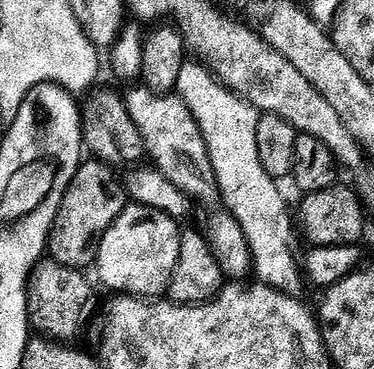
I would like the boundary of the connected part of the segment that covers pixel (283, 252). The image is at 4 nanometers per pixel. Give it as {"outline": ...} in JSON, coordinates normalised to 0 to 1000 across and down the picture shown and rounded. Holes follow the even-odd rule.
{"outline":[[[519,163],[495,165],[484,176],[479,206],[471,214],[468,247],[476,263],[495,279],[500,295],[505,295],[524,341],[532,341],[543,355],[543,369],[556,379],[561,423],[575,450],[586,458],[583,477],[572,488],[586,515],[594,553],[599,542],[602,558],[623,583],[618,585],[623,599],[650,623],[660,686],[666,696],[674,694],[674,721],[682,743],[676,751],[693,767],[709,770],[722,780],[738,780],[762,797],[794,789],[797,726],[781,688],[786,607],[778,583],[770,577],[765,547],[746,509],[727,488],[733,485],[730,474],[714,466],[701,444],[701,425],[687,385],[693,331],[701,322],[698,304],[636,263],[634,255],[618,249],[543,171]],[[722,580],[743,580],[738,591],[749,591],[749,618],[733,634],[733,645],[738,645],[738,656],[759,656],[759,661],[738,661],[738,672],[727,672],[727,678],[738,678],[738,683],[727,683],[727,694],[722,694]]]}

